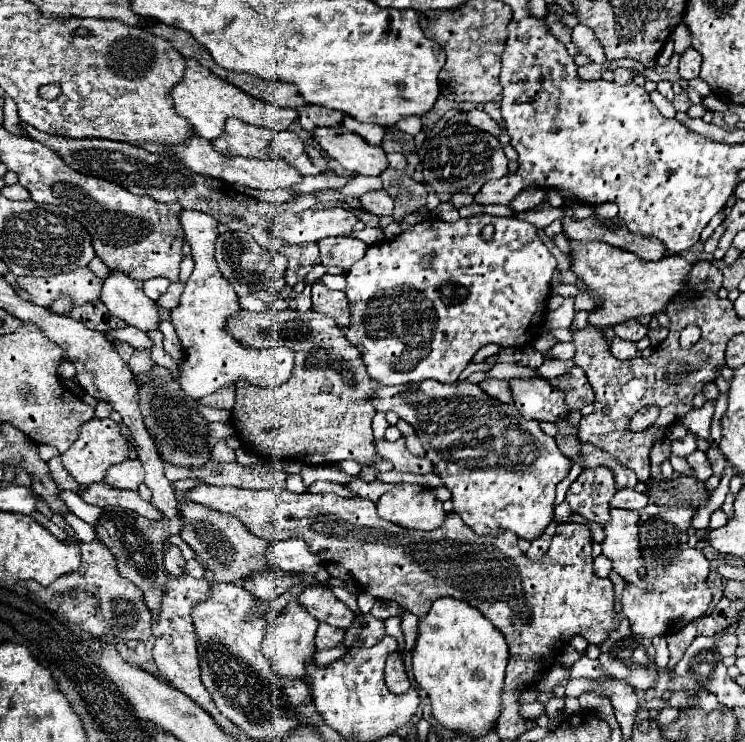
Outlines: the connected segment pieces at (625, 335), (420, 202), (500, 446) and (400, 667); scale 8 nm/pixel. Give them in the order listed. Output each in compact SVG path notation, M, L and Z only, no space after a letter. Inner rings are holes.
M628 321L628 323L616 325L616 327L614 327L614 331L616 331L616 337L626 339L626 341L634 341L634 343L636 343L636 341L640 341L642 337L646 337L648 327L640 325L638 321Z
M386 169L382 173L384 181L384 191L390 193L394 199L394 219L402 221L402 213L420 209L426 205L426 185L420 181L414 181L406 171L396 171L396 169Z
M426 379L418 385L382 387L378 395L374 395L372 403L378 411L398 413L400 419L408 421L416 429L416 435L426 449L426 457L434 465L434 473L452 493L454 513L460 515L476 535L498 535L500 531L512 531L520 539L534 541L552 523L556 485L568 475L572 463L566 455L562 455L556 439L548 437L540 429L538 421L518 415L514 405L492 399L480 389L480 385L468 381L446 385Z
M390 653L386 659L386 667L384 667L384 675L386 675L386 685L392 693L400 695L406 693L406 689L410 687L406 669L404 669L404 661L400 653Z

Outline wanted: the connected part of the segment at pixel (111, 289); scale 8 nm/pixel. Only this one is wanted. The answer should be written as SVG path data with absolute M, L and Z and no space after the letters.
M114 271L104 281L102 303L126 325L140 331L154 331L160 325L158 307L142 293L142 283Z

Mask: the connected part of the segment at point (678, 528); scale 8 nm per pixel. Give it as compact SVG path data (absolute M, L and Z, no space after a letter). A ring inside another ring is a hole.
M644 507L640 511L640 543L642 543L642 555L646 561L646 581L648 581L648 589L640 589L636 585L626 585L624 589L624 597L622 597L622 615L630 621L630 627L634 629L634 633L638 633L638 637L646 637L652 639L654 635L670 635L680 631L682 627L686 627L688 623L692 623L698 617L704 617L710 609L712 603L712 589L706 585L706 577L708 577L708 559L704 557L702 551L692 549L688 545L688 527L692 521L694 511L690 507L678 507L678 509L670 509L670 507Z

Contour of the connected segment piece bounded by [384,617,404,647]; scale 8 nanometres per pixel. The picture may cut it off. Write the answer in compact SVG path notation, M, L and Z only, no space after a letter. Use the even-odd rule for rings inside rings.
M390 617L390 619L386 619L384 623L386 623L386 633L388 633L388 635L392 635L392 637L396 637L396 639L398 639L398 643L400 643L400 647L402 647L402 645L404 645L402 627L400 627L402 619L400 619L400 617Z

